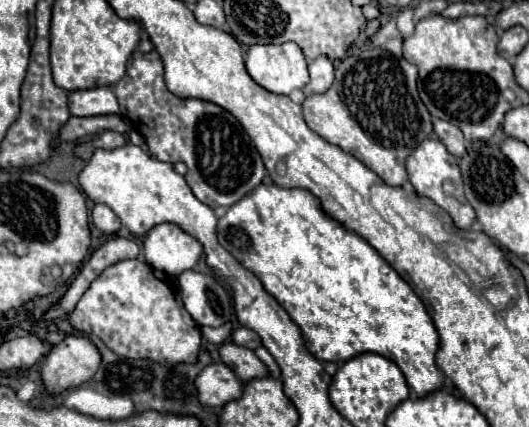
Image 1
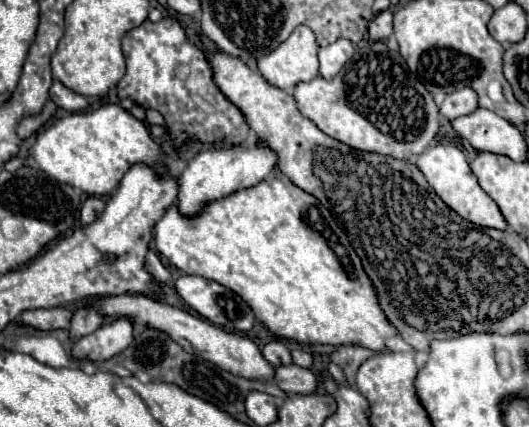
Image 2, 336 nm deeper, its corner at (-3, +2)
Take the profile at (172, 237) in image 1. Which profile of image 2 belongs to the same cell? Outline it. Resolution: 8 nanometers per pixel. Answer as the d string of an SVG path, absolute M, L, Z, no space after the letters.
M238 145L238 147L226 147L226 149L200 151L178 177L176 207L180 215L192 219L200 215L208 203L224 199L232 195L234 191L258 185L262 179L266 179L272 173L274 165L276 165L276 155L266 145L256 145L256 147Z

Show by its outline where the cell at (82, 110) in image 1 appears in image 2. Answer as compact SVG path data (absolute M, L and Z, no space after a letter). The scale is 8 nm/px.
M54 81L52 87L50 87L50 99L62 107L64 111L70 111L70 113L76 113L76 111L84 111L90 103L86 101L86 97L82 97L80 93L74 93L72 89L64 87L62 83Z

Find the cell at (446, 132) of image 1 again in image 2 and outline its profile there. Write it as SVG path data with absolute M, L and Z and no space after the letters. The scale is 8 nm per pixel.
M468 87L462 89L462 91L456 91L456 93L450 93L444 97L444 101L440 103L440 113L448 119L448 121L454 121L462 115L470 115L476 111L478 103L476 103L476 95L474 91L470 91Z

